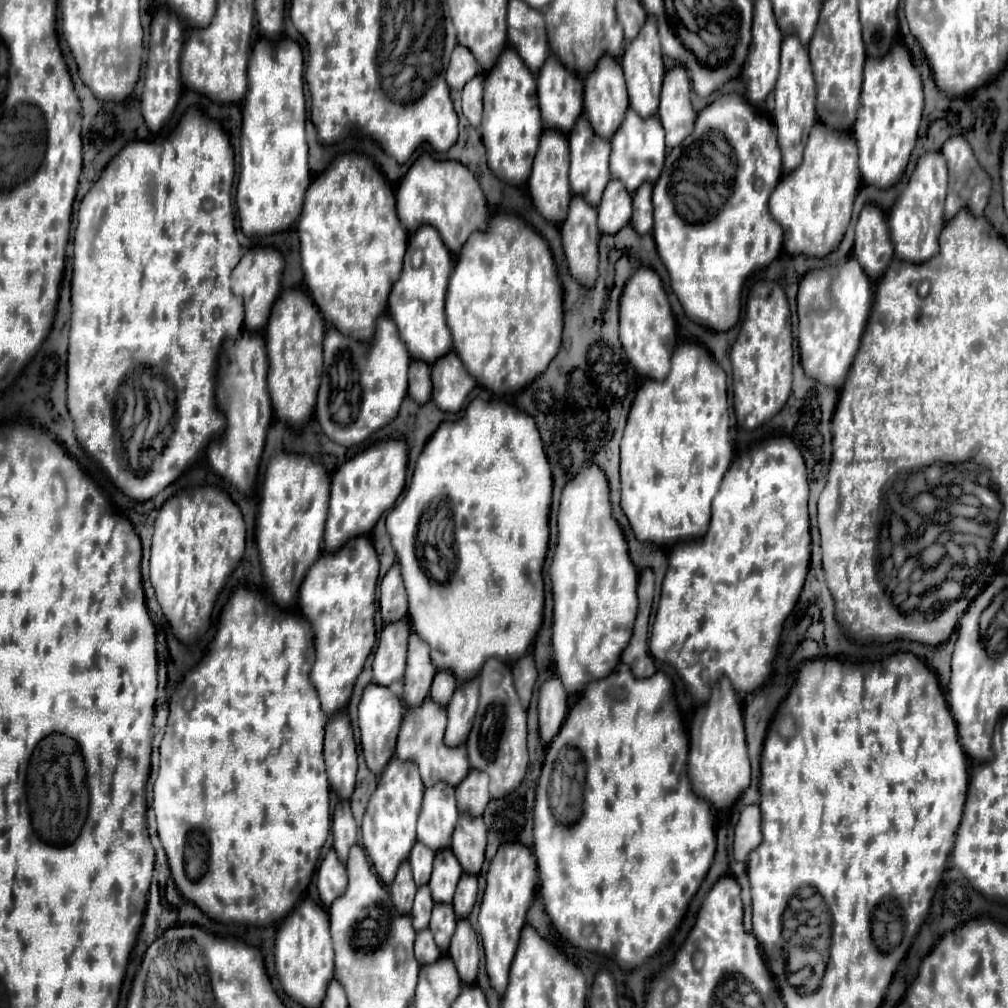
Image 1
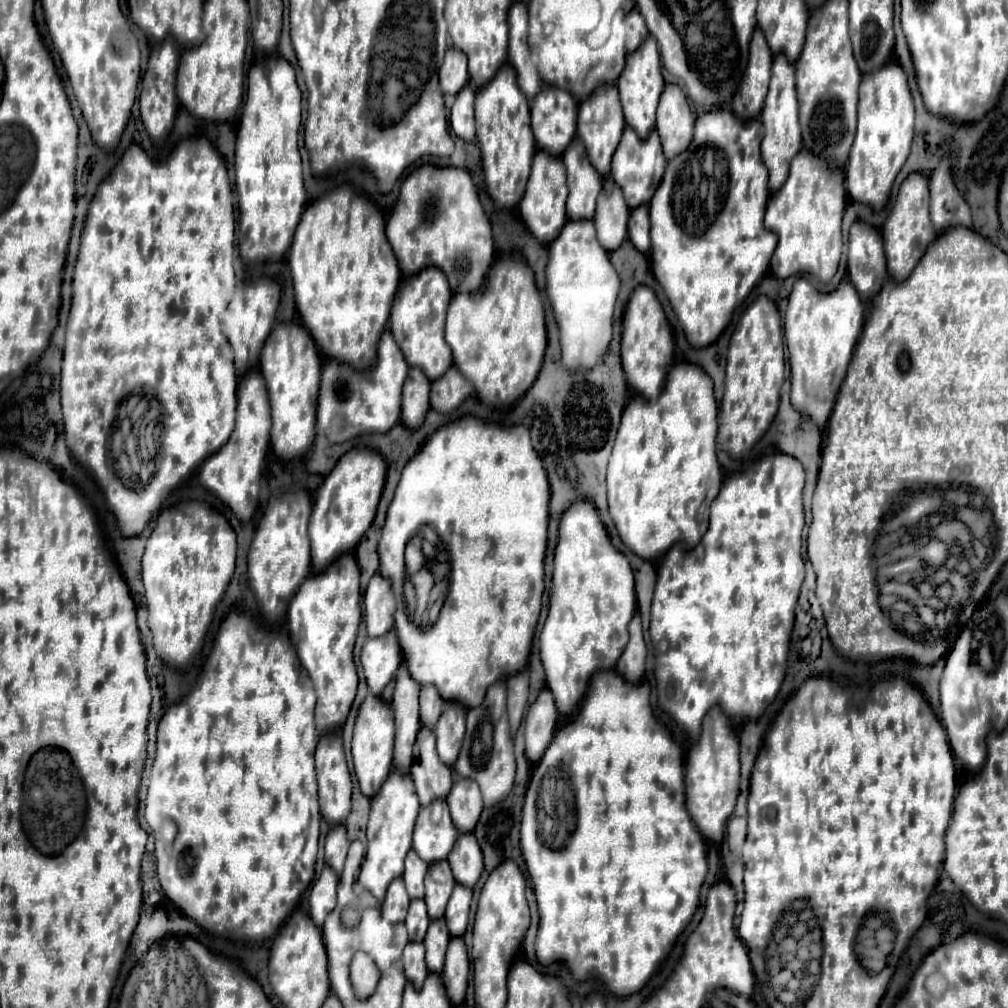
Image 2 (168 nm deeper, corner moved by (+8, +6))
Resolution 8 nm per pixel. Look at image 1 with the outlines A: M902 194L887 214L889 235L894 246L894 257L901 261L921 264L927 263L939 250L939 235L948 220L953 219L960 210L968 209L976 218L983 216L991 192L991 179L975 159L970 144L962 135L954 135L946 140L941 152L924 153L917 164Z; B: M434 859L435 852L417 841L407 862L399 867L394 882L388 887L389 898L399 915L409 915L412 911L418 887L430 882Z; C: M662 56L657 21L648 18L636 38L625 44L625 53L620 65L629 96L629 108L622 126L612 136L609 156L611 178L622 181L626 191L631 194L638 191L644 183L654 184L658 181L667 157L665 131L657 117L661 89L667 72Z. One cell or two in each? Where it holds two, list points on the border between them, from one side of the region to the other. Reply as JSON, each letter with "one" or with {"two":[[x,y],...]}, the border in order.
{"A":{"two":[[941,152],[947,168],[947,184],[943,206],[943,217],[946,222]]},"B":{"two":[[407,862],[413,880],[418,886]]},"C":{"two":[[628,108],[631,108],[646,119],[650,116],[656,116]]}}

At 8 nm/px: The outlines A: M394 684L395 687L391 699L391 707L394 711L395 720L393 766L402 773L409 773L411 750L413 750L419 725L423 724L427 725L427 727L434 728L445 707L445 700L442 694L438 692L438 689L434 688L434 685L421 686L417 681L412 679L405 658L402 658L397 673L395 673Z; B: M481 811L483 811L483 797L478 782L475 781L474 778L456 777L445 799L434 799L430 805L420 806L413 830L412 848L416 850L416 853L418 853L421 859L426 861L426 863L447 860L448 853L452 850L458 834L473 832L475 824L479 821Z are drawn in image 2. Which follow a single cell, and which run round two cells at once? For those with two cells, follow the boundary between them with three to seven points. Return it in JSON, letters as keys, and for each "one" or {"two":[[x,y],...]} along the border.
{"A":{"two":[[421,686],[418,694],[420,723]]},"B":{"two":[[445,799],[450,819],[459,832]]}}

